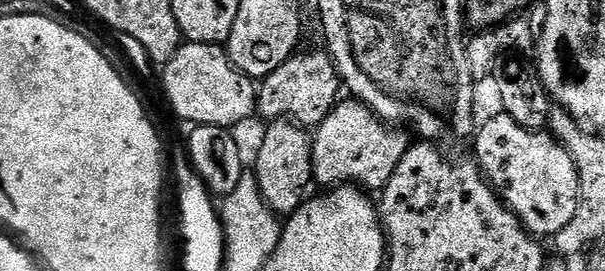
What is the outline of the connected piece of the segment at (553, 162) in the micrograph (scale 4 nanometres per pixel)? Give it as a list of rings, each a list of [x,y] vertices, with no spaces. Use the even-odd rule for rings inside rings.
[[[490,115],[481,123],[482,130],[474,141],[473,156],[483,177],[490,182],[495,193],[502,202],[520,219],[520,223],[535,238],[553,239],[558,232],[568,227],[576,215],[576,205],[580,183],[578,182],[578,168],[565,145],[557,140],[549,131],[525,129],[516,123],[516,119],[505,115]]]

